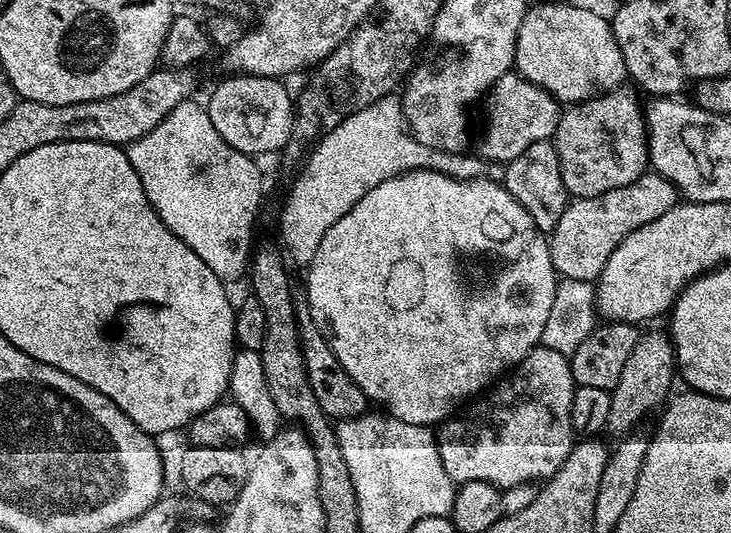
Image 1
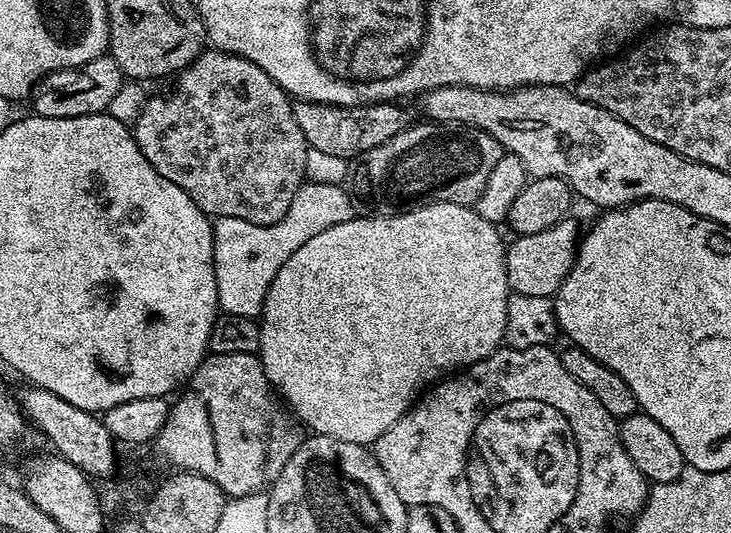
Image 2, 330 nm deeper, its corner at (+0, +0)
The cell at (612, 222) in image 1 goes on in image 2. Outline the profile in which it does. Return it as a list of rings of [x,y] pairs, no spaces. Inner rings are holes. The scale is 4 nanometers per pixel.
[[[569,218],[550,226],[550,230],[542,230],[538,234],[516,236],[507,245],[504,253],[506,278],[512,292],[527,296],[555,297],[559,292],[566,274],[576,261],[578,251],[578,235],[576,236],[575,219]]]

